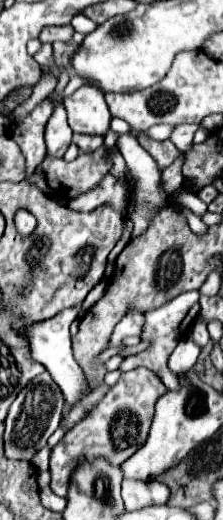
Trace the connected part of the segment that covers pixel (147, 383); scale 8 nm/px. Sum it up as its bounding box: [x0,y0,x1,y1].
[49,369,167,497]

